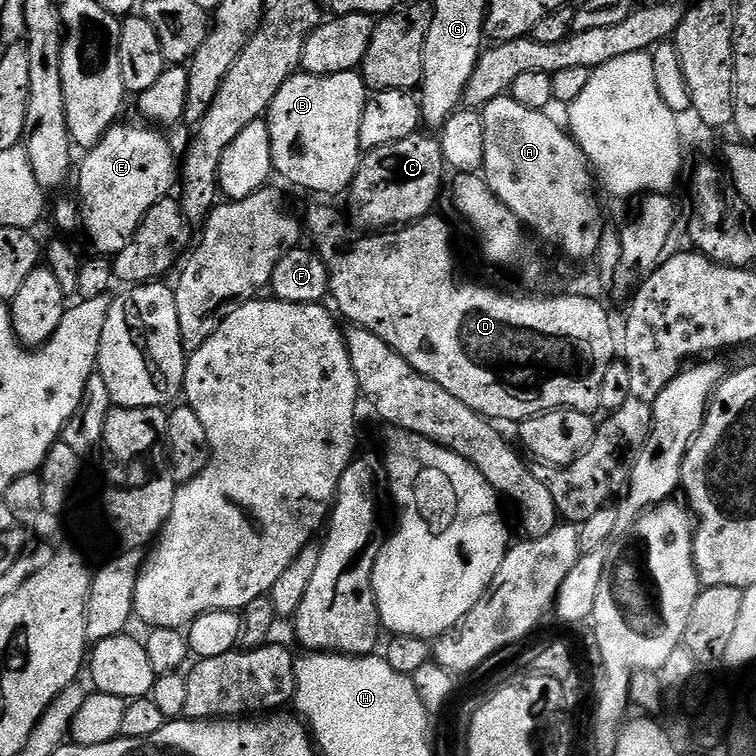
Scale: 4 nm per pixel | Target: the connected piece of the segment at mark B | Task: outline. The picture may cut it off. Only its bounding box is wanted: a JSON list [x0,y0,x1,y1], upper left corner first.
[266,71,370,193]

